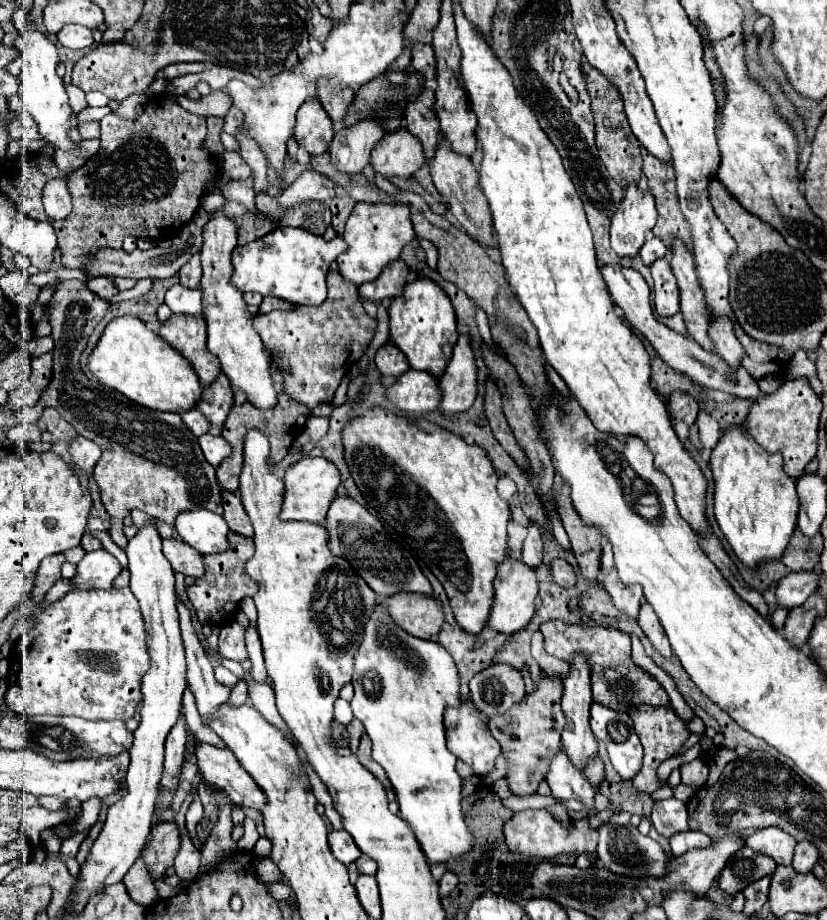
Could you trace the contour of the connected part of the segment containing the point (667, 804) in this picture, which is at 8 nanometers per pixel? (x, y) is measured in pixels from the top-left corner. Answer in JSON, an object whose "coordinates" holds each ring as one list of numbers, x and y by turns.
{"coordinates":[[667,798,667,800,655,802,651,822,657,828,657,832,663,834,665,838,671,838,677,832,689,830,685,802,679,802,677,798]]}

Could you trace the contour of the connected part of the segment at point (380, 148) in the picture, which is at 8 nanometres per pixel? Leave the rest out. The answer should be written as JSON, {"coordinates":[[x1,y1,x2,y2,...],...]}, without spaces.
{"coordinates":[[407,128,385,134,371,154,371,166,383,176,401,176,411,178,425,164,425,154,421,142,409,134]]}

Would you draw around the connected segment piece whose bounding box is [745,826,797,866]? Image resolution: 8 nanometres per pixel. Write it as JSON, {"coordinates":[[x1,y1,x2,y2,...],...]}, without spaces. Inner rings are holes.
{"coordinates":[[775,826,757,830,755,834,751,834,745,840,755,852,767,854,771,856,777,864,789,866,793,860,793,852,795,852,795,844,797,840,791,834,785,834,785,830,777,830]]}

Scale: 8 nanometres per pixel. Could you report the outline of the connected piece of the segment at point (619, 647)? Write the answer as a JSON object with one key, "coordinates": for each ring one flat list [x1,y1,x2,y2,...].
{"coordinates":[[547,620,539,628,545,636,545,650,547,654,569,662,577,652,587,652,591,658,591,688,593,700,609,706,613,710,625,710,627,704,651,704,651,706,667,706,669,696,661,688,661,684,645,670,631,662,631,638,613,628,605,626,581,626,569,624,561,620]]}

